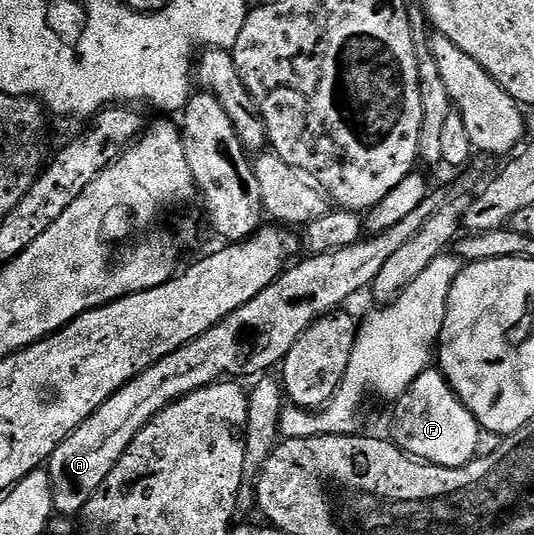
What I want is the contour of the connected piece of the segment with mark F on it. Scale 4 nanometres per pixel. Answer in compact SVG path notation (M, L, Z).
M428 369L408 385L408 389L393 404L394 420L390 423L389 438L407 455L414 456L424 463L435 463L438 467L462 467L465 463L470 463L479 454L478 435L480 428L474 420L474 414L463 405L450 388L441 371Z

